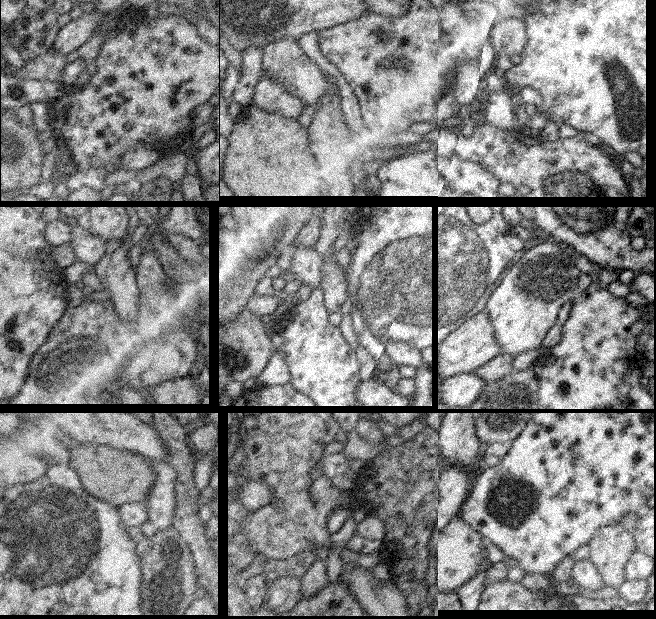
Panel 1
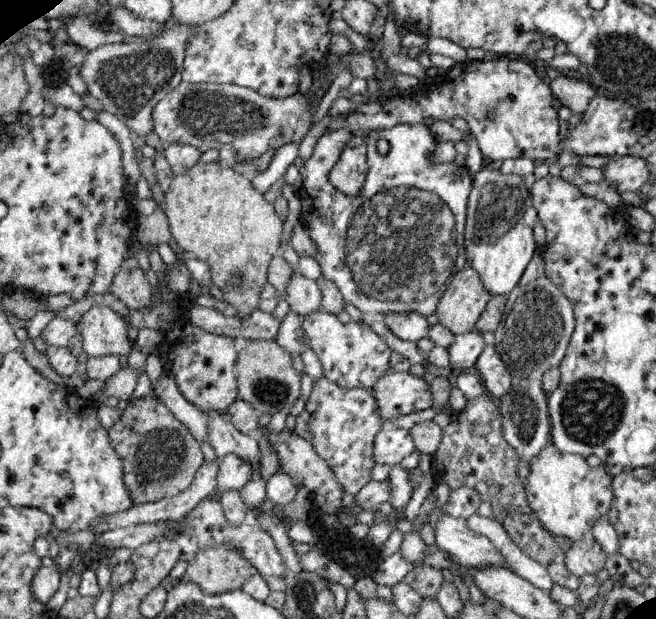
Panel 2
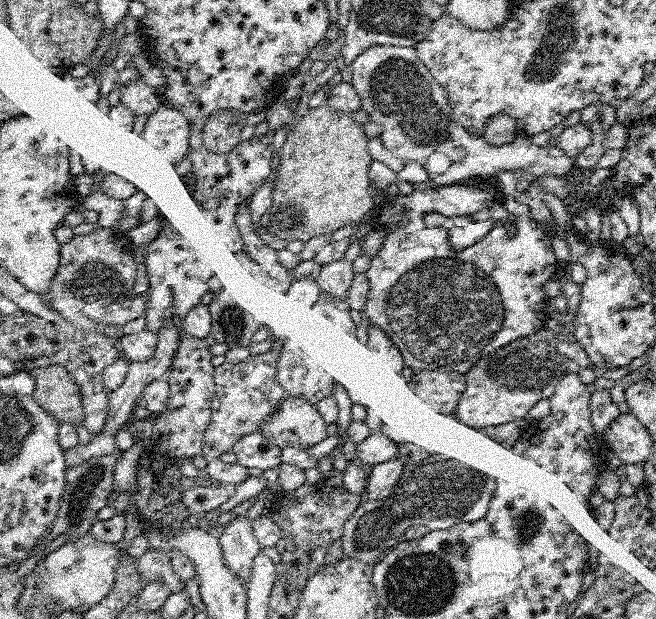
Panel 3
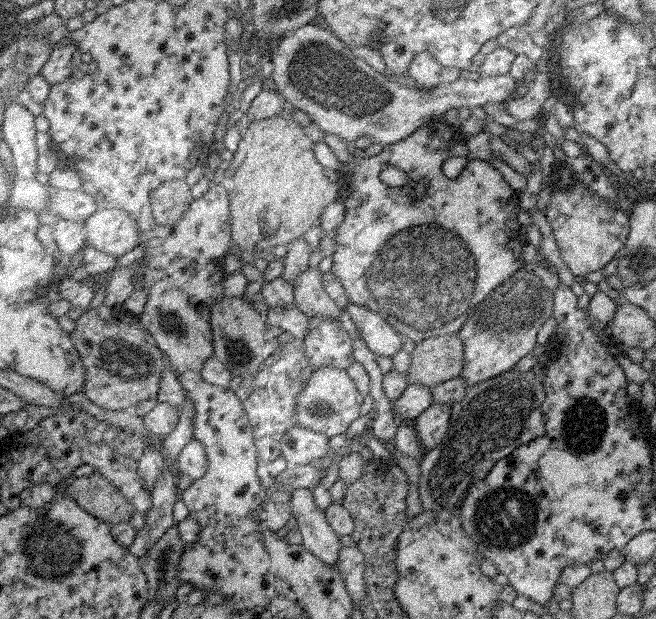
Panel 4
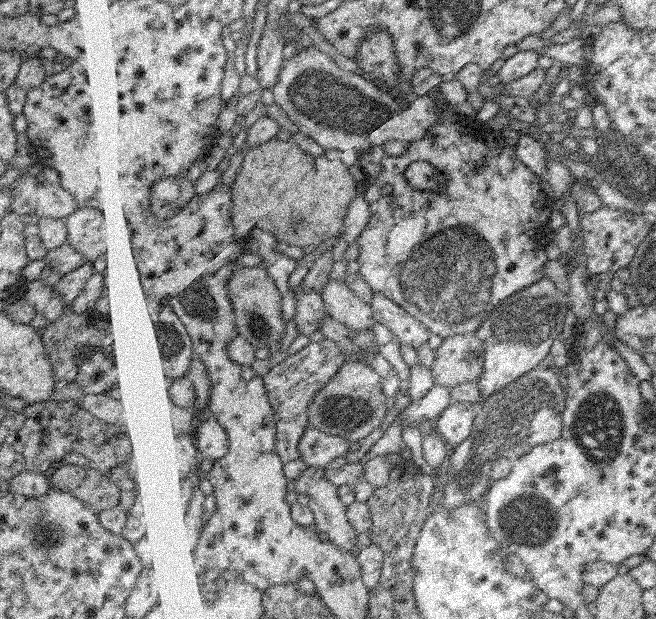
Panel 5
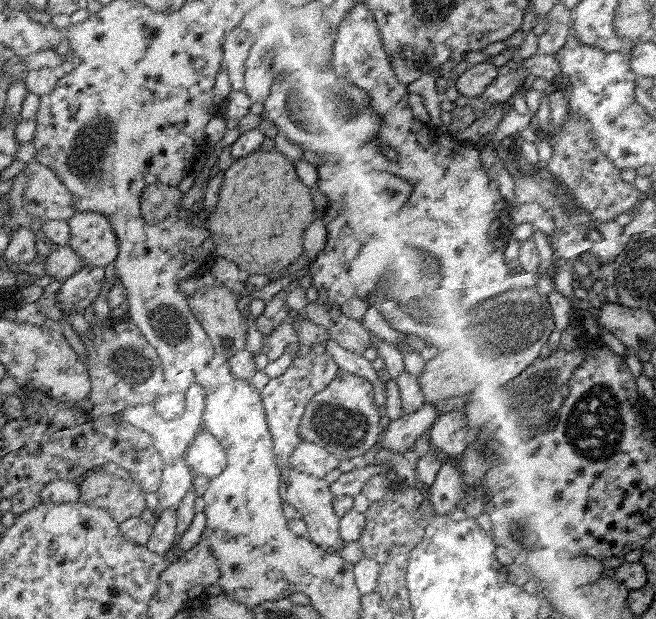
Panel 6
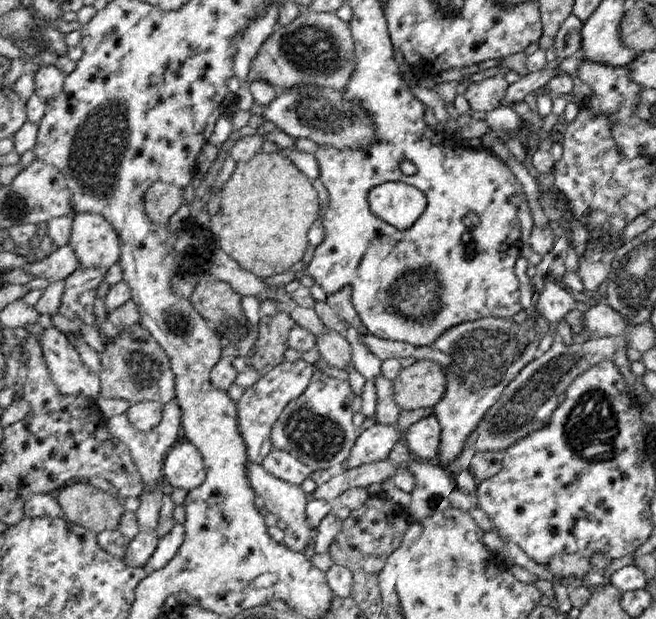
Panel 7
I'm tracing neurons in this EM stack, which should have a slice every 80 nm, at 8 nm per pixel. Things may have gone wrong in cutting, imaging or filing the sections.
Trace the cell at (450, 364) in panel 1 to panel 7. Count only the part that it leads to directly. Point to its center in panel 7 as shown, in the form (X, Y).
(421, 387)

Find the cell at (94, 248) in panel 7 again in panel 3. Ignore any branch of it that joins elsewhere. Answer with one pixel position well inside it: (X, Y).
(166, 133)

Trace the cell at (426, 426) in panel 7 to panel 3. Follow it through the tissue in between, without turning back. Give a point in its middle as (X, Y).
(384, 476)

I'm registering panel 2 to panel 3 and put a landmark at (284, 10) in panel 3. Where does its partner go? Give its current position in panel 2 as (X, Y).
(75, 164)

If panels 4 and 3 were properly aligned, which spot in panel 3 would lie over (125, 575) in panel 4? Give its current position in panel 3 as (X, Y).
(49, 481)

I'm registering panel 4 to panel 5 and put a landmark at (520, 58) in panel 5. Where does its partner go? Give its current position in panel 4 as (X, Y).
(496, 58)

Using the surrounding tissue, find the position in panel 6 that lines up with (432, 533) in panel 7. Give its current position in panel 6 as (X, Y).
(443, 544)

